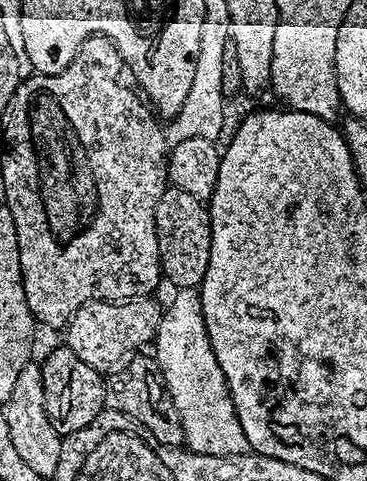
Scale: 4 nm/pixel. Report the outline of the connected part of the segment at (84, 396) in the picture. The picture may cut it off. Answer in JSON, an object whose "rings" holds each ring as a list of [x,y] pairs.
{"rings":[[[59,345],[55,351],[50,351],[46,355],[46,360],[41,360],[42,384],[44,385],[44,405],[48,413],[48,421],[52,421],[52,429],[56,429],[58,434],[65,437],[84,429],[84,425],[92,425],[94,418],[104,410],[105,399],[108,399],[108,391],[102,388],[103,376],[92,365],[84,365],[80,357],[72,348]]]}

